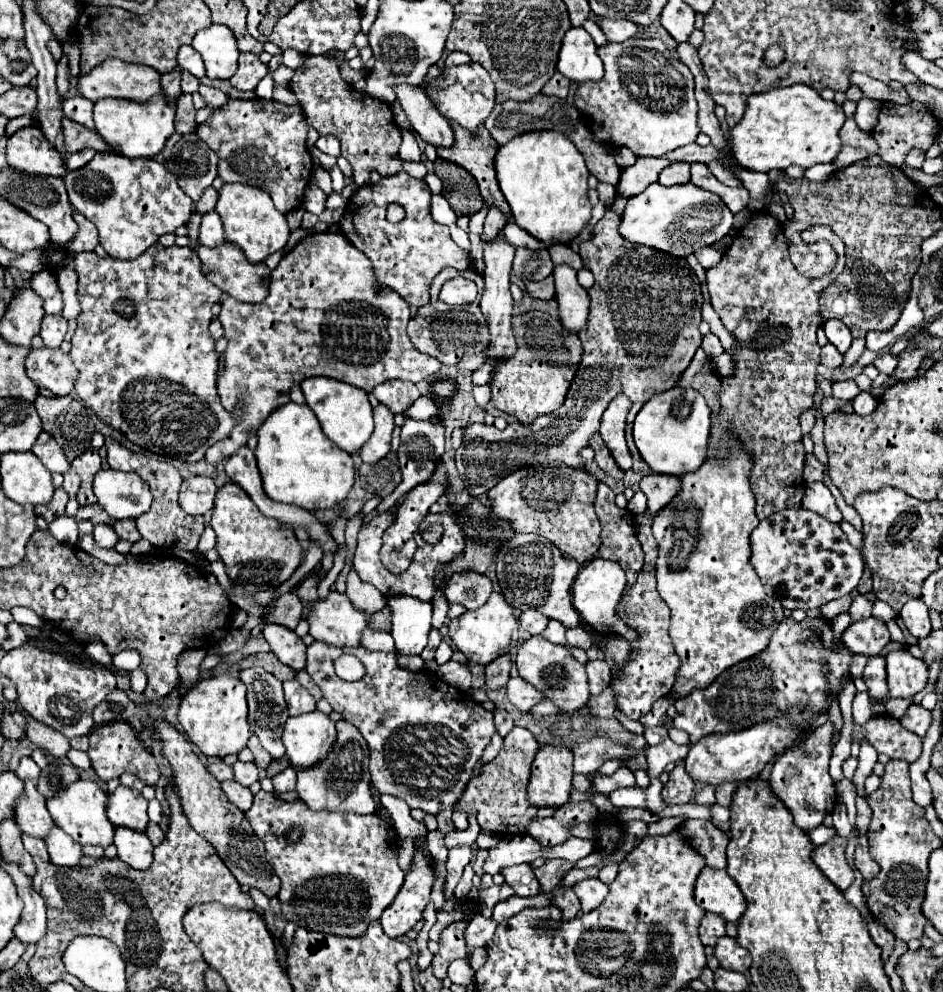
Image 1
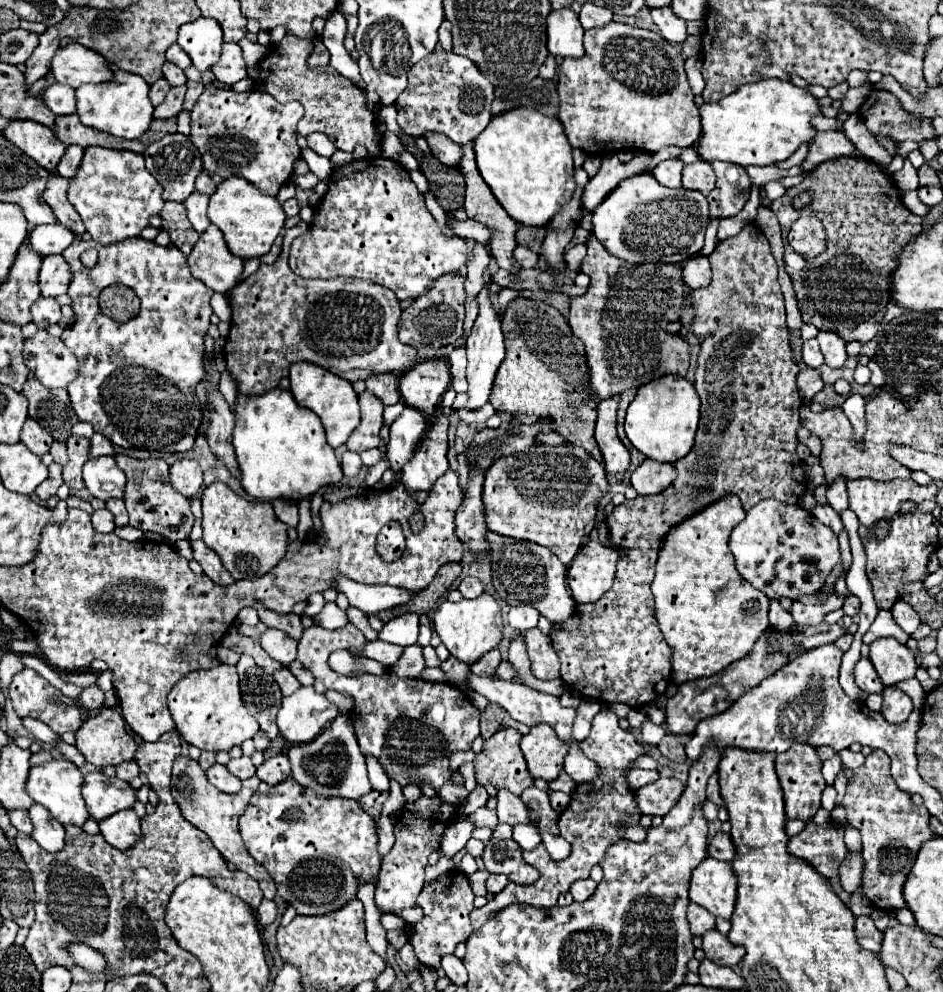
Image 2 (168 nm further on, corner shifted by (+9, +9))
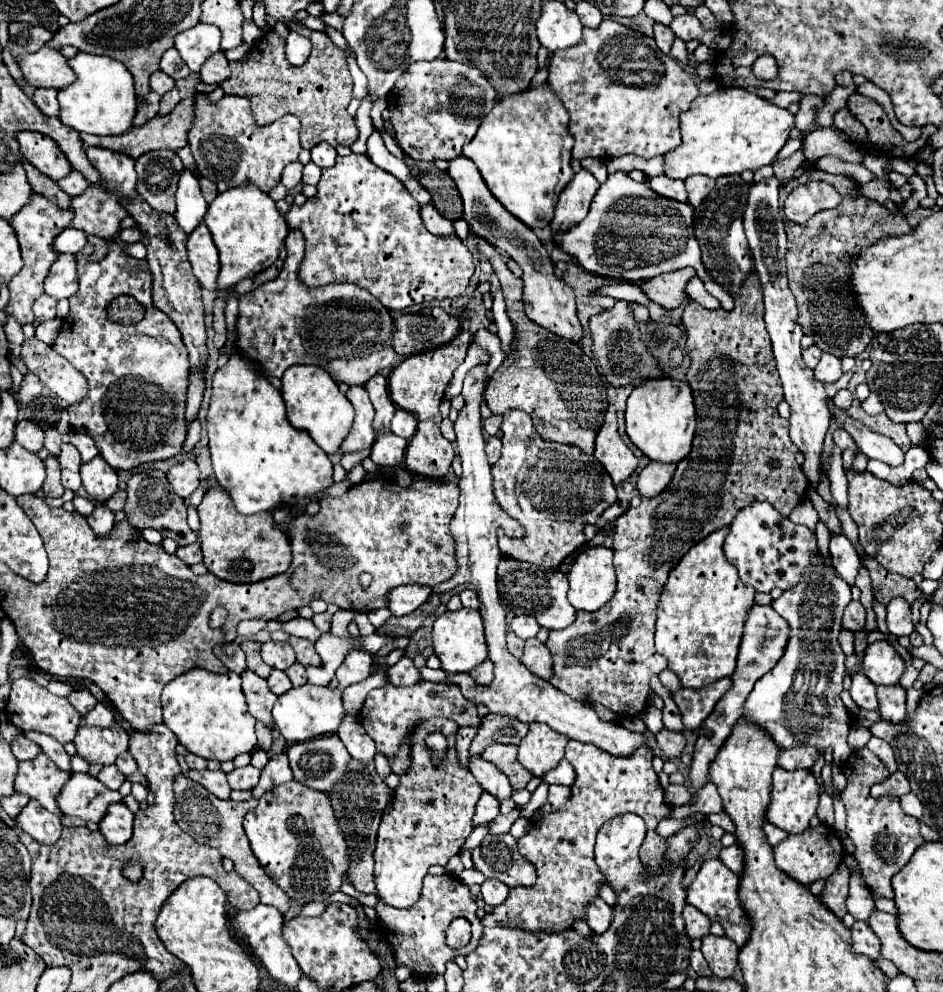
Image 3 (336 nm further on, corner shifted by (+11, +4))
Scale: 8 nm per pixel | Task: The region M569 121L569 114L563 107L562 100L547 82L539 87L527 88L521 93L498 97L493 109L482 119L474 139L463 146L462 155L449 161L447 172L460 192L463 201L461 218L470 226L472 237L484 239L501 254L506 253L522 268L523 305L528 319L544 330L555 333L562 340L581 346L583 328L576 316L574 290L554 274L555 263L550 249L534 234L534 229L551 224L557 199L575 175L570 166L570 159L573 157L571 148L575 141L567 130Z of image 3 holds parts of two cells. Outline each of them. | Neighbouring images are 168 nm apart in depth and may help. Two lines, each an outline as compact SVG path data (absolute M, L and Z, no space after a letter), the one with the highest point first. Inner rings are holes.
M546 82L539 87L527 88L521 93L498 97L493 109L482 119L474 139L463 146L462 155L475 163L494 198L532 230L551 224L557 199L575 175L570 166L570 159L573 157L571 148L575 141L567 130L569 121L569 114L563 107L562 100Z
M459 155L449 161L447 172L460 192L463 201L461 218L470 226L472 237L484 239L501 254L506 253L522 268L523 305L528 319L544 330L555 333L562 340L581 346L583 328L576 316L577 301L574 290L554 274L555 263L552 261L550 249L536 237L534 230L514 217L498 202L498 199L494 198L472 160Z

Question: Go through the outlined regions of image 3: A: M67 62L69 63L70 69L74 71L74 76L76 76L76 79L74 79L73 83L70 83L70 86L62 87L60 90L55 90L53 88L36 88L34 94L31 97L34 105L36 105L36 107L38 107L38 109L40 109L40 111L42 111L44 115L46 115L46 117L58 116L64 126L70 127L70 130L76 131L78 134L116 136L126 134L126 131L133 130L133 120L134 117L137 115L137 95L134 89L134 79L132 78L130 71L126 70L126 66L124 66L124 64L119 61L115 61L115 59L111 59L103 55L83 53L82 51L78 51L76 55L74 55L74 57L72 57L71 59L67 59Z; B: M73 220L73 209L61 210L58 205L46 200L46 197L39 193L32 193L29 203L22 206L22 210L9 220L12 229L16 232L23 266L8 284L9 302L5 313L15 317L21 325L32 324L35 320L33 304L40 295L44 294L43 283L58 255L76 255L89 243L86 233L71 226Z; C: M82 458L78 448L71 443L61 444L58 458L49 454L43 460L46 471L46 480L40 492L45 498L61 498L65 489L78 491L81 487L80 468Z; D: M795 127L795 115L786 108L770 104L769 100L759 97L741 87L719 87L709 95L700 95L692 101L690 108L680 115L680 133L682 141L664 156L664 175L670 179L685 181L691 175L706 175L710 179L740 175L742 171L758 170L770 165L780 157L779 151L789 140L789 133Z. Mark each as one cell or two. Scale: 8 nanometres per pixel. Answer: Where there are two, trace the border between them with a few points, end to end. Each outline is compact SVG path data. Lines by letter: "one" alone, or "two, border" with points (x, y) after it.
A: two, border (58, 90), (56, 96), (58, 115)
B: two, border (70, 226), (64, 228), (53, 241), (53, 247), (59, 253)
C: two, border (58, 458), (60, 481), (65, 488)
D: one

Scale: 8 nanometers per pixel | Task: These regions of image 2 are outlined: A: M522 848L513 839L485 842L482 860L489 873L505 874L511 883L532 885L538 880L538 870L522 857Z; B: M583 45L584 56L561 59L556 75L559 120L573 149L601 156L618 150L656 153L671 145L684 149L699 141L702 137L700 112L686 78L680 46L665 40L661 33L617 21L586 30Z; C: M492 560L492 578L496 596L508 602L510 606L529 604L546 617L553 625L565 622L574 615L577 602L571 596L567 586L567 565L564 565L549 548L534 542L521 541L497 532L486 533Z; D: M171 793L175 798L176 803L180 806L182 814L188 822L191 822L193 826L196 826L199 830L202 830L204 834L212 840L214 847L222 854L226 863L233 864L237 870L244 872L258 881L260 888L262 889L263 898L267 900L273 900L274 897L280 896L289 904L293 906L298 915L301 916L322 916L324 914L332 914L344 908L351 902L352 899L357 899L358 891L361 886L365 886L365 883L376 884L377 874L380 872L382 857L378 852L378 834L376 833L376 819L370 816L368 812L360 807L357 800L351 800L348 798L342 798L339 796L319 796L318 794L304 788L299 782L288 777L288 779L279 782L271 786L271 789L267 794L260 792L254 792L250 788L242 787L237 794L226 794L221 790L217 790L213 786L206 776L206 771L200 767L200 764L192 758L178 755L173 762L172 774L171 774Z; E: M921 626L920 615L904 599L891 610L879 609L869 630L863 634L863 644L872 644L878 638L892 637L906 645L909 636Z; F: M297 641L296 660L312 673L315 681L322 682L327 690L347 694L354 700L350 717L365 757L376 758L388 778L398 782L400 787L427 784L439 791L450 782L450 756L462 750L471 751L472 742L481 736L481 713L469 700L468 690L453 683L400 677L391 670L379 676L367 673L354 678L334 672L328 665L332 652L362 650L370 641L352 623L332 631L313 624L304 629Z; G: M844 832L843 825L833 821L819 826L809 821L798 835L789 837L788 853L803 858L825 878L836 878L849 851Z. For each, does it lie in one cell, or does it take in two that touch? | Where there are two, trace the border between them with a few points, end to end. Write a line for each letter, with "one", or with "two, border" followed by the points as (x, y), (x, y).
A: one
B: one
C: one
D: two, border (255, 792), (239, 817), (238, 830), (247, 851), (274, 882), (277, 895)
E: two, border (891, 610), (890, 613), (894, 621), (910, 635)
F: one
G: one

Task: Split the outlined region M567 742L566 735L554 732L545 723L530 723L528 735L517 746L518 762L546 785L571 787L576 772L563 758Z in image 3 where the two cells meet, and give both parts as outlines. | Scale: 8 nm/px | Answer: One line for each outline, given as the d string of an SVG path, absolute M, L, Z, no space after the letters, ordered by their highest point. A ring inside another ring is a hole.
M530 723L530 731L517 746L517 759L531 775L539 777L555 769L565 755L566 735L554 732L545 723Z
M562 758L562 761L555 769L546 771L546 774L542 774L539 779L540 782L546 783L546 785L557 784L571 787L574 784L575 775L576 772L570 762Z

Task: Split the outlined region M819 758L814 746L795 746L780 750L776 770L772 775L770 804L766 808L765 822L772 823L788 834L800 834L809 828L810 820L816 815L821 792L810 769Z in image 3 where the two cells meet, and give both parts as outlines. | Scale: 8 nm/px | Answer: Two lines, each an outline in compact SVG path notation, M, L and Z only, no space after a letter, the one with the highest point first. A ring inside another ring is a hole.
M795 746L780 750L777 766L787 771L795 769L810 770L819 758L819 750L814 746Z
M779 766L772 775L770 804L766 808L765 822L772 823L788 834L800 834L809 828L810 820L816 815L821 792L810 770L795 769L787 771Z

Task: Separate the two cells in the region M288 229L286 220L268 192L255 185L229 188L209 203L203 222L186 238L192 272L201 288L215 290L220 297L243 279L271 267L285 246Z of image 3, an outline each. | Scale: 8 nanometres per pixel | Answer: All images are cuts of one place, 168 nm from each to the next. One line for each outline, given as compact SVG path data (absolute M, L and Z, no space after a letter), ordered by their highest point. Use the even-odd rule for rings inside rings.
M241 185L219 193L209 203L203 222L219 253L220 271L215 290L219 297L243 279L271 267L279 259L289 232L289 226L279 213L275 201L269 197L268 192L255 185Z
M200 222L194 231L188 234L186 250L192 272L201 288L216 290L220 271L219 253L204 222Z

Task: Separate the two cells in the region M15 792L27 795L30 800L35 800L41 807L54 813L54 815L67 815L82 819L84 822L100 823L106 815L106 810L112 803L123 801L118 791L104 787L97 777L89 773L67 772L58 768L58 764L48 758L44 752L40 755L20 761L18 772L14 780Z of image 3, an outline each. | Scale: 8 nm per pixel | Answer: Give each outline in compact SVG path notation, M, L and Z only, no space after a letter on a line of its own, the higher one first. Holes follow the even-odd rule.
M40 752L40 755L18 763L15 792L27 795L54 815L63 816L58 809L57 796L70 775L71 772L58 768L56 762Z
M71 772L57 796L58 809L63 815L100 823L112 803L123 801L118 791L104 787L97 777L89 773Z

